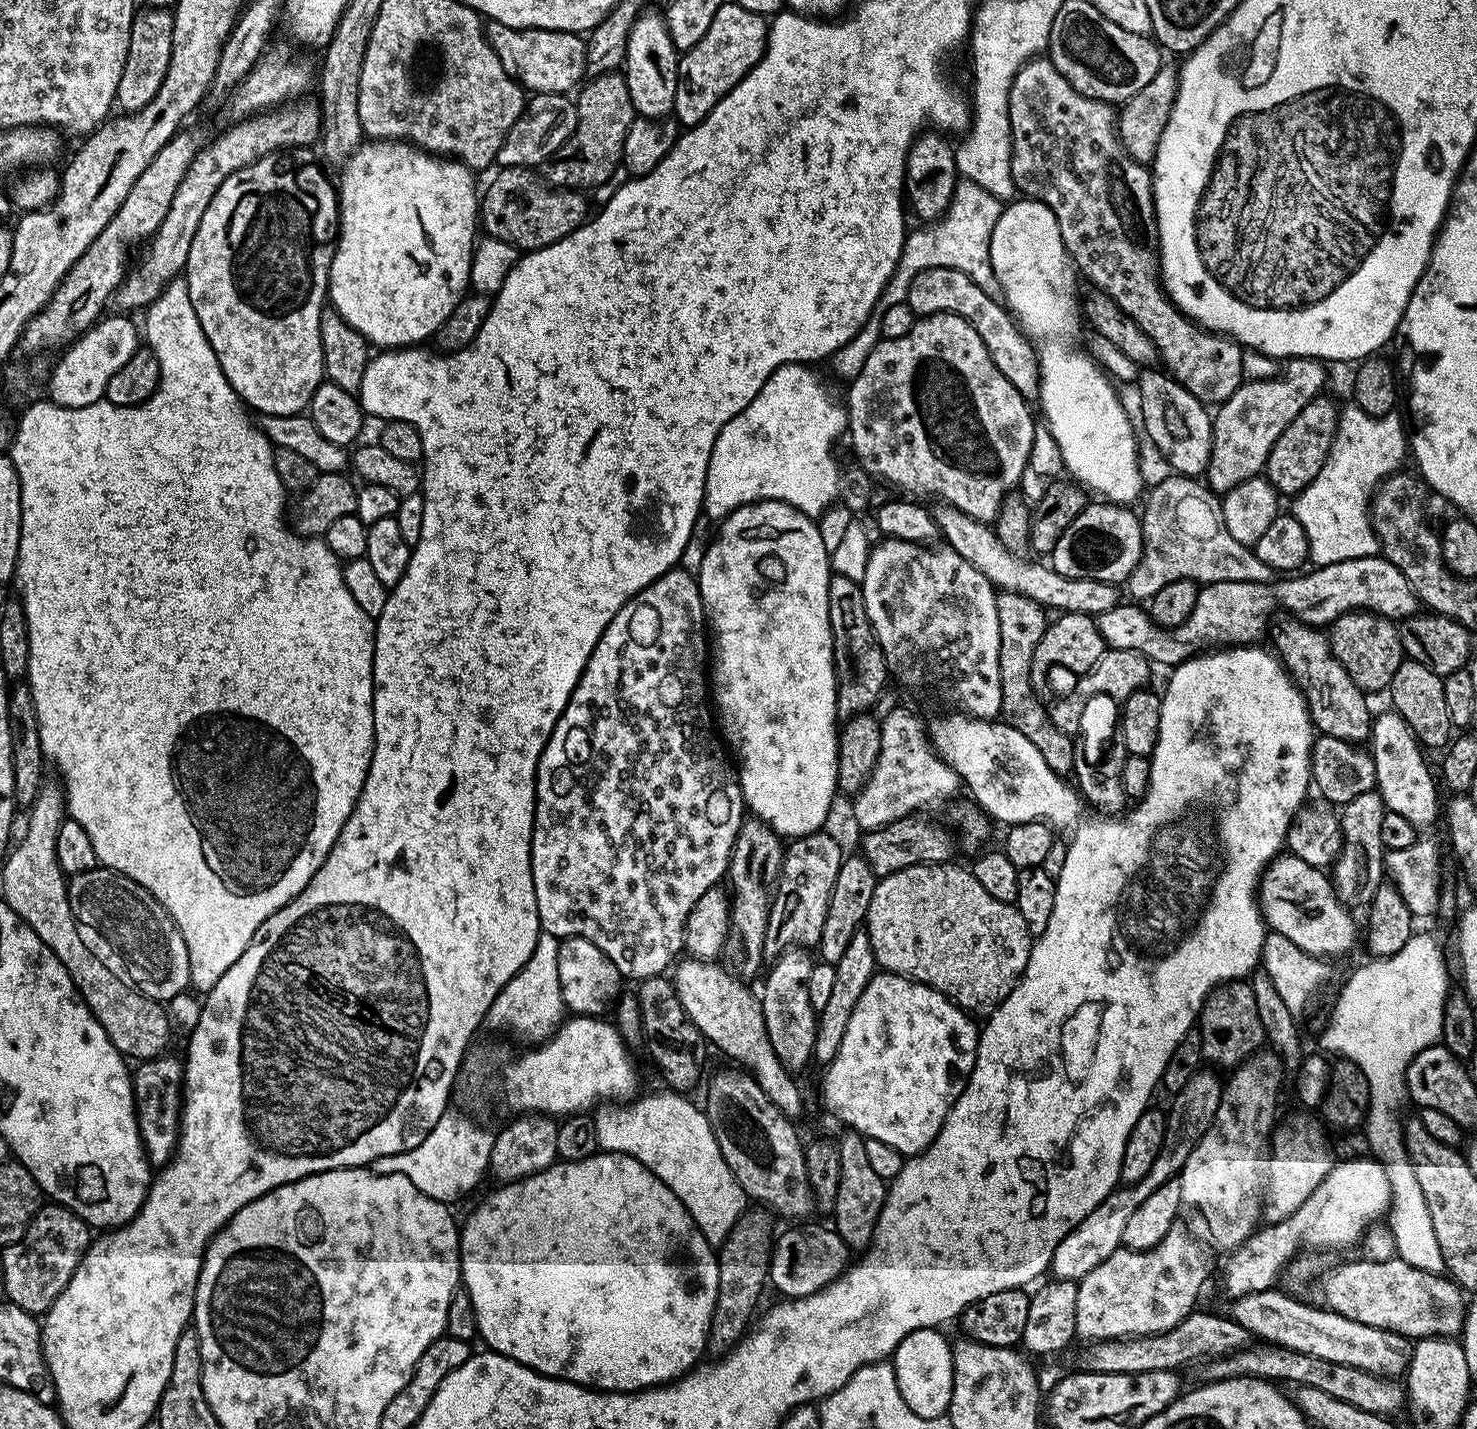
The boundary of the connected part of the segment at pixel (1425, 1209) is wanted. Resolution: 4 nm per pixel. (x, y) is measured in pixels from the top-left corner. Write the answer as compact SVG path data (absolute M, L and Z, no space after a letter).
M1417 931L1398 950L1398 954L1372 958L1369 964L1360 964L1348 976L1348 981L1340 988L1336 996L1336 1005L1332 1008L1332 1017L1320 1036L1319 1047L1325 1053L1337 1052L1338 1057L1357 1064L1369 1083L1369 1110L1362 1132L1368 1135L1368 1144L1372 1147L1371 1155L1379 1160L1388 1172L1391 1180L1393 1204L1390 1209L1390 1227L1396 1243L1396 1256L1410 1266L1427 1272L1445 1271L1442 1250L1438 1250L1438 1237L1434 1234L1434 1222L1430 1220L1430 1206L1426 1204L1426 1194L1414 1174L1412 1159L1408 1157L1408 1146L1404 1142L1404 1124L1396 1113L1396 1107L1406 1100L1405 1072L1410 1062L1420 1051L1441 1043L1443 1034L1444 1004L1447 1002L1448 964L1444 961L1444 952L1440 944L1428 932Z

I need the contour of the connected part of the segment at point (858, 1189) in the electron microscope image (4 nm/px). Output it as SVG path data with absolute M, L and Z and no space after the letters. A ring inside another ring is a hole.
M851 1130L843 1134L845 1136L839 1137L838 1140L838 1155L842 1162L842 1182L838 1182L834 1227L849 1250L856 1250L856 1248L864 1250L872 1243L876 1223L882 1214L886 1181L878 1178L878 1174L874 1174L873 1168L870 1167L864 1145L865 1137Z

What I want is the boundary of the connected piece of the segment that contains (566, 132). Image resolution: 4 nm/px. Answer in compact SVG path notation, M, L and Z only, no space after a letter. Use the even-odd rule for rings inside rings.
M541 92L533 95L527 101L524 115L518 118L518 122L514 122L514 126L510 126L510 130L506 134L506 138L502 142L502 146L496 155L496 164L500 168L535 169L537 166L543 165L544 161L551 160L552 155L576 133L576 127L580 121L576 113L575 103L571 99L568 99L569 97L567 95L558 92Z

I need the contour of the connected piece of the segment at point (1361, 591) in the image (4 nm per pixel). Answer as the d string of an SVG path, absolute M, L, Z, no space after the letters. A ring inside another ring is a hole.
M1382 554L1322 564L1311 570L1313 572L1277 579L1273 584L1226 581L1205 584L1199 589L1193 612L1177 628L1156 625L1136 602L1117 603L1116 607L1095 617L1095 622L1109 649L1137 652L1153 665L1175 666L1213 646L1252 646L1263 636L1265 639L1270 628L1268 615L1272 612L1272 600L1284 608L1280 610L1287 615L1313 626L1331 625L1344 612L1376 612L1387 620L1399 622L1421 611L1420 599L1414 594L1410 582L1406 582L1406 574Z

